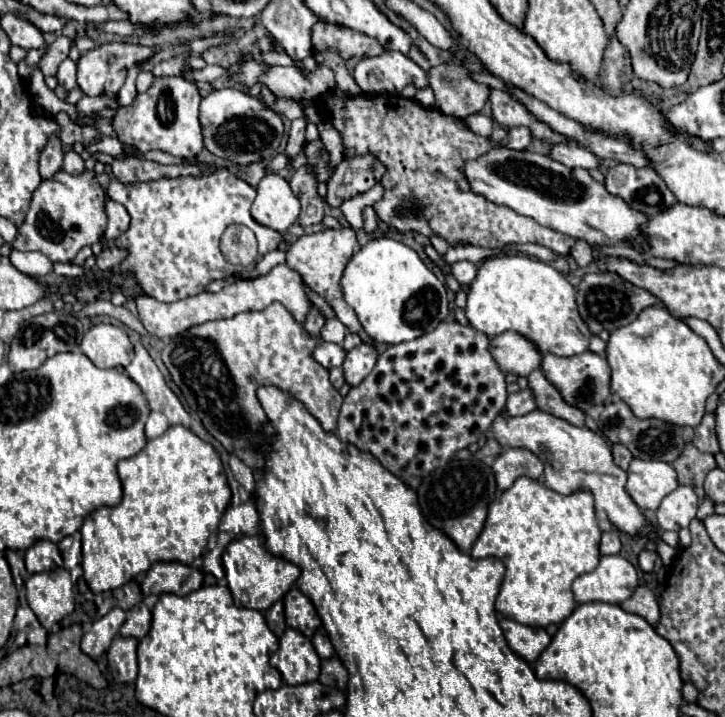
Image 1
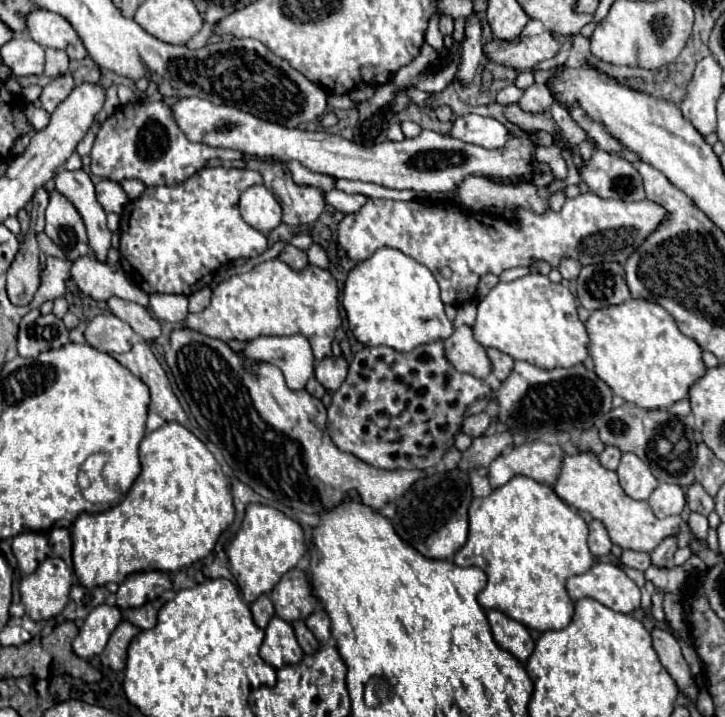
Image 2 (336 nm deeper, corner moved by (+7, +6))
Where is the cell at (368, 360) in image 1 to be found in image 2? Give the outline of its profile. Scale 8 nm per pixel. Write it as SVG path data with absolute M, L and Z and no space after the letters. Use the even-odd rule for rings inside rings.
M344 355L340 357L326 357L316 363L316 379L326 387L328 393L334 393L348 375L348 361Z

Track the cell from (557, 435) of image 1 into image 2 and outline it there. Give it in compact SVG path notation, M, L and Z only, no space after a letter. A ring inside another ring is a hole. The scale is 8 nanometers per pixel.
M578 449L578 453L574 453L574 455L564 453L560 475L558 475L556 483L554 483L554 493L564 503L576 507L578 511L588 511L594 519L602 521L608 535L610 535L610 539L612 539L612 543L620 545L622 549L652 553L654 547L664 537L672 535L678 529L678 525L682 523L680 517L658 519L658 517L654 517L654 513L650 511L646 501L630 499L622 491L616 471L610 471L610 469L602 467L600 461L598 461L598 455L592 453L592 451Z

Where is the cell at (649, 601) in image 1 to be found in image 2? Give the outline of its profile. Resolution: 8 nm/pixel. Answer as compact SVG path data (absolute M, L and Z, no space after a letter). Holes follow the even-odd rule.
M654 627L650 633L652 633L652 641L654 641L654 651L658 653L662 665L676 679L680 691L684 691L692 701L696 701L698 687L694 685L694 679L682 657L680 643L676 641L676 637L668 629L660 629L660 627Z

